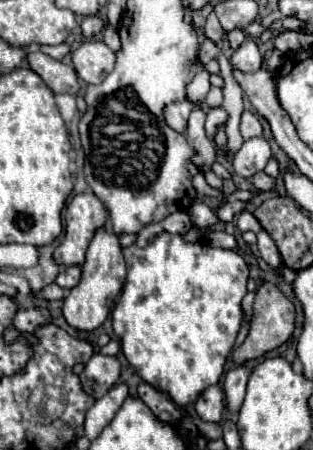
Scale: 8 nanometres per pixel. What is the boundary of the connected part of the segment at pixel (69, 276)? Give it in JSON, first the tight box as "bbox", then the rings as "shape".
{"bbox":[57,267,81,289],"shape":[[[67,267],[65,271],[59,273],[57,277],[57,285],[61,285],[63,289],[73,289],[81,279],[81,267]]]}

